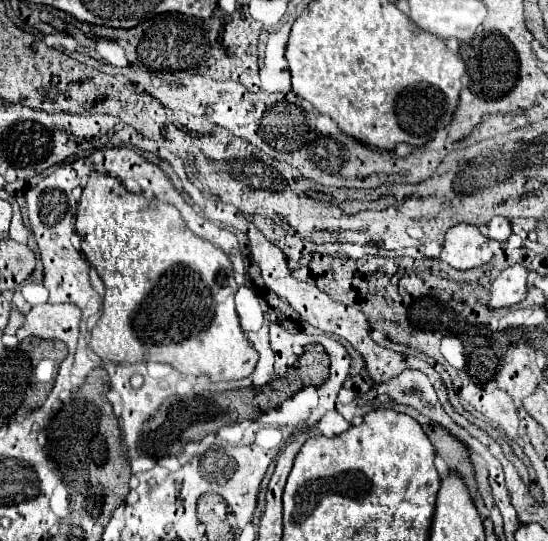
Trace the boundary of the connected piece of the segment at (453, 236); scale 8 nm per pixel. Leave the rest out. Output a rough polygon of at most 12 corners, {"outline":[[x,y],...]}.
{"outline":[[475,225],[445,233],[439,257],[465,271],[487,263],[489,239]]}

